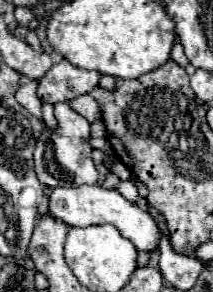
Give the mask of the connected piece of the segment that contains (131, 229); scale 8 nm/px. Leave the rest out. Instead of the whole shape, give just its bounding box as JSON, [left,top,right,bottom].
[49,186,159,252]

